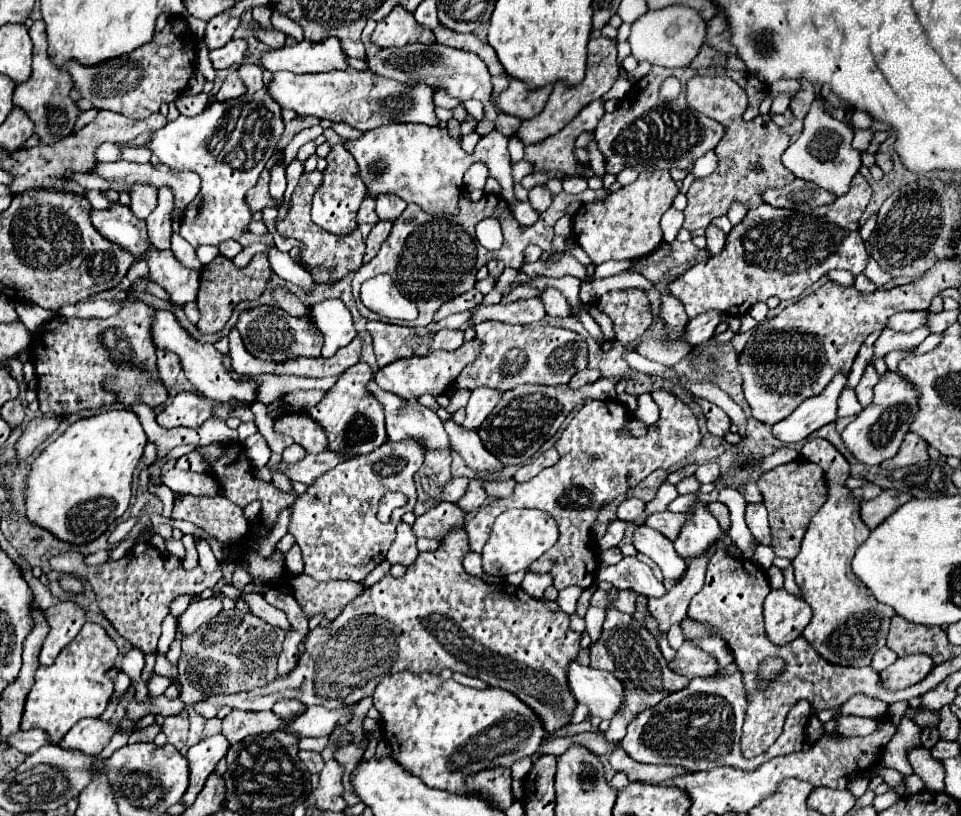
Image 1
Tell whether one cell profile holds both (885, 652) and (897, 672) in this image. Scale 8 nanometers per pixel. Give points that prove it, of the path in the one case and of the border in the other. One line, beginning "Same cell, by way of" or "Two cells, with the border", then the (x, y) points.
Two cells, with the border (880, 672), (884, 671), (886, 667), (892, 665), (892, 663), (895, 663), (898, 657)

